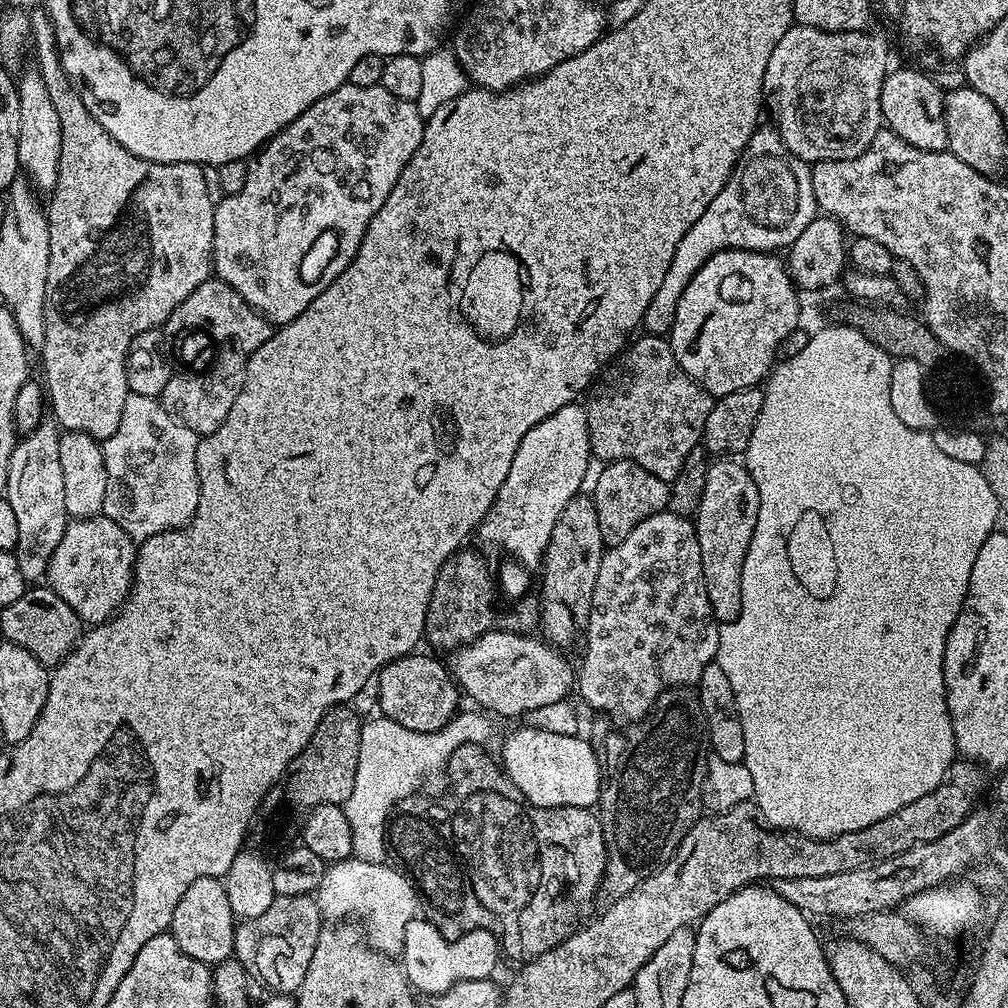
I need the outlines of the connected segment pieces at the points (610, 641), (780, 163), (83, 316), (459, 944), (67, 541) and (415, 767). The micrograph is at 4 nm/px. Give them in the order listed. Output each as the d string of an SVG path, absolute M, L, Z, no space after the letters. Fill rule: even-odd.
M667 510L659 512L638 522L638 526L630 530L630 534L621 544L609 547L602 558L602 566L598 566L598 582L594 582L594 598L590 606L586 639L583 641L584 665L578 668L578 692L580 688L581 698L590 707L597 708L600 712L609 712L610 715L617 716L620 722L638 721L651 712L652 707L656 705L656 699L666 689L699 685L702 670L706 670L706 666L715 661L719 637L720 624L712 612L710 598L706 594L706 582L702 574L702 550L698 550L696 525L689 517L679 516Z
M757 127L750 142L742 150L738 162L732 167L732 173L726 186L722 186L718 198L714 198L714 202L710 202L710 206L706 206L702 218L698 218L698 222L694 222L694 226L690 226L690 230L686 230L686 238L682 238L682 242L678 242L678 250L674 250L670 270L666 270L666 278L662 278L662 286L658 286L654 298L650 298L650 306L646 306L642 328L647 335L667 337L671 333L672 319L676 313L678 298L682 298L682 290L686 290L690 278L694 278L694 274L698 274L701 266L714 254L724 252L727 248L771 253L780 250L776 248L787 250L796 241L798 234L802 234L802 230L806 230L806 226L810 226L810 222L816 219L818 209L814 198L814 182L809 161L799 160L797 156L790 154L790 150L786 150L775 127L764 127Z
M36 6L36 9L31 9L30 15L32 17L32 43L31 49L36 52L36 60L34 60L34 66L42 74L42 82L46 82L46 90L50 93L50 102L54 102L54 110L58 110L58 122L62 125L62 154L58 158L58 182L55 188L50 193L50 199L47 201L46 211L48 213L48 229L50 230L50 266L46 270L46 306L44 307L44 317L46 318L46 334L44 335L44 347L42 349L42 355L44 355L44 380L46 385L46 398L50 403L50 412L54 417L55 423L59 425L64 432L81 432L82 434L90 434L90 438L94 438L98 441L109 440L112 436L117 435L120 431L120 423L122 422L122 406L126 406L126 398L130 395L128 390L128 383L126 382L126 358L128 357L128 351L132 345L132 340L138 334L143 332L150 332L159 329L171 315L174 314L174 310L179 307L182 302L186 302L186 298L190 298L190 294L194 294L194 290L198 290L198 286L209 283L210 277L214 272L214 265L212 262L212 243L214 242L214 214L216 213L216 204L214 199L212 200L213 189L210 187L210 176L208 176L203 167L199 164L191 164L190 162L150 162L146 158L138 158L134 154L130 154L130 150L126 150L126 146L122 146L118 142L114 142L114 138L110 138L110 134L106 134L106 130L102 130L102 122L98 122L98 118L94 118L94 114L90 114L90 110L86 110L86 106L82 102L82 98L78 98L78 94L74 90L74 86L70 82L70 78L66 74L66 70L62 70L62 62L60 61L60 55L58 54L58 46L56 45L56 35L54 34L54 26L50 22L47 12L43 7Z
M417 918L406 926L402 953L402 967L405 976L409 978L415 977L416 948L425 948L424 965L420 968L420 988L425 997L442 994L463 980L487 980L493 975L496 963L502 960L497 933L491 932L489 928L470 930L465 936L448 940L430 921Z
M101 514L87 516L84 520L69 519L62 542L58 542L54 558L50 558L47 587L58 594L58 598L62 598L70 610L80 615L85 625L105 624L128 598L137 547L137 541L132 540L130 534L126 534L126 530L122 530L122 526L108 516Z
M459 711L440 731L409 730L393 719L377 716L363 723L359 743L358 769L354 787L342 806L352 832L355 859L383 864L388 858L387 823L398 802L426 786L434 788L445 781L449 758L464 744L487 745L492 736L493 721L481 711Z

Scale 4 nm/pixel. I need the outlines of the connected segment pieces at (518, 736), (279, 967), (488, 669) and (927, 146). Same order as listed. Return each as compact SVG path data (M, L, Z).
M527 726L512 732L508 741L501 750L499 759L502 761L504 772L518 786L518 790L531 804L539 808L561 808L574 806L575 808L595 809L600 803L600 789L602 787L602 760L592 749L588 740L583 740L583 735L567 736L561 732L551 732L548 729Z
M311 895L279 896L258 918L239 921L234 934L234 956L249 974L257 972L266 987L276 994L292 994L302 986L318 934L322 927L320 908Z
M493 630L455 653L454 679L466 693L467 699L469 696L476 703L473 705L493 717L527 717L540 706L563 701L571 688L573 691L574 668L560 657L563 655L557 649L534 637L515 630Z
M893 67L884 78L880 99L887 131L898 134L898 138L910 142L910 146L918 146L918 150L945 151L948 144L943 116L944 95L931 75L923 76L916 68Z

